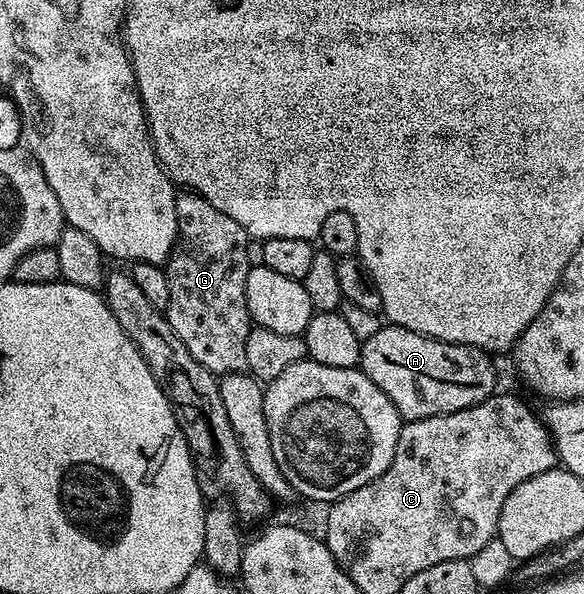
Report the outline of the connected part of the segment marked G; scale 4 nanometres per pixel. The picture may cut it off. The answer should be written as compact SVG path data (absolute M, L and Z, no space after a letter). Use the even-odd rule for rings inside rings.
M180 192L176 196L176 243L166 263L170 284L170 304L166 317L174 336L190 348L190 356L210 373L223 376L247 371L246 336L250 336L253 320L246 304L246 276L250 267L246 264L246 244L250 236L244 231L243 222L230 220L226 212L218 212L217 206L203 193Z

